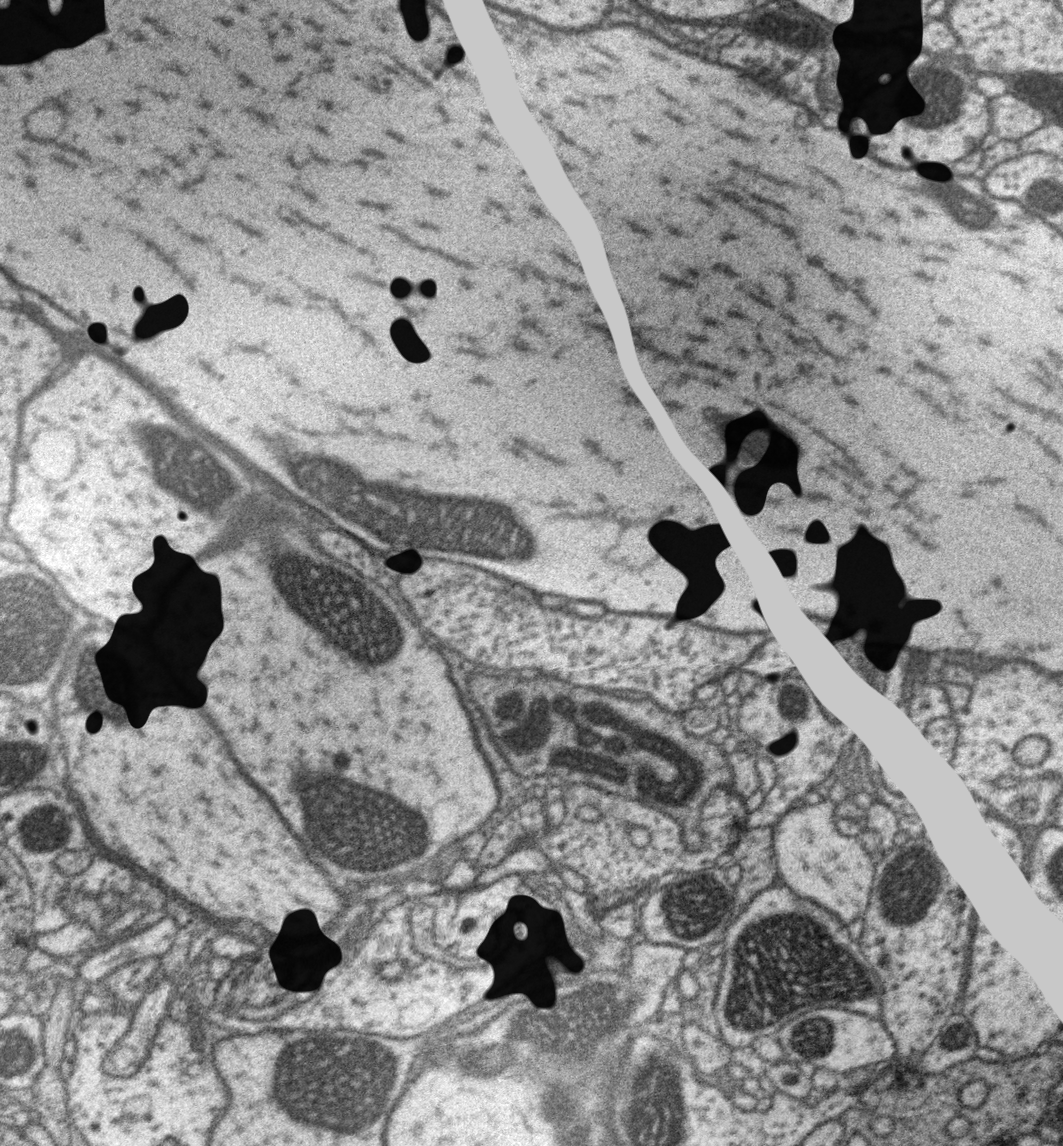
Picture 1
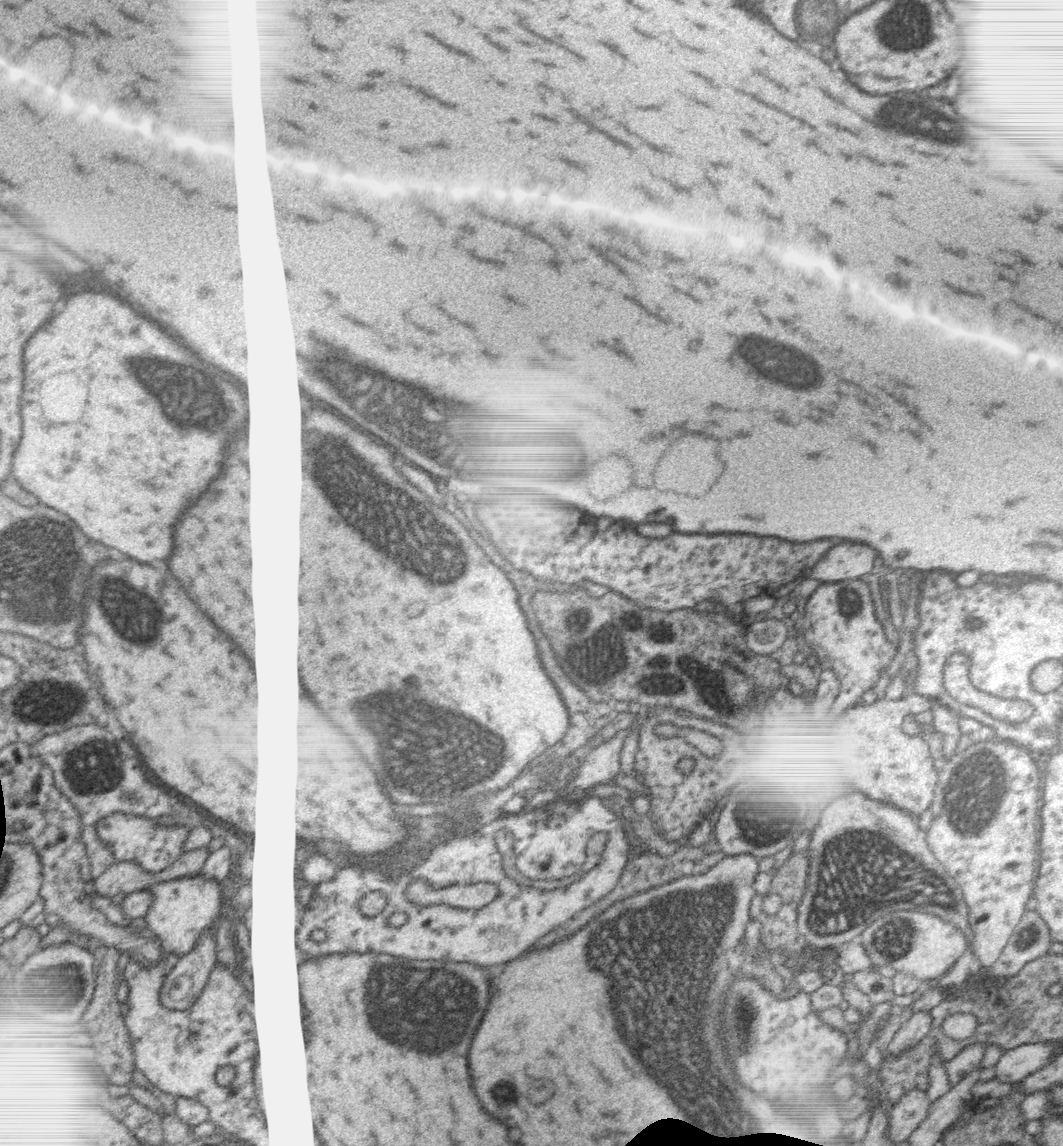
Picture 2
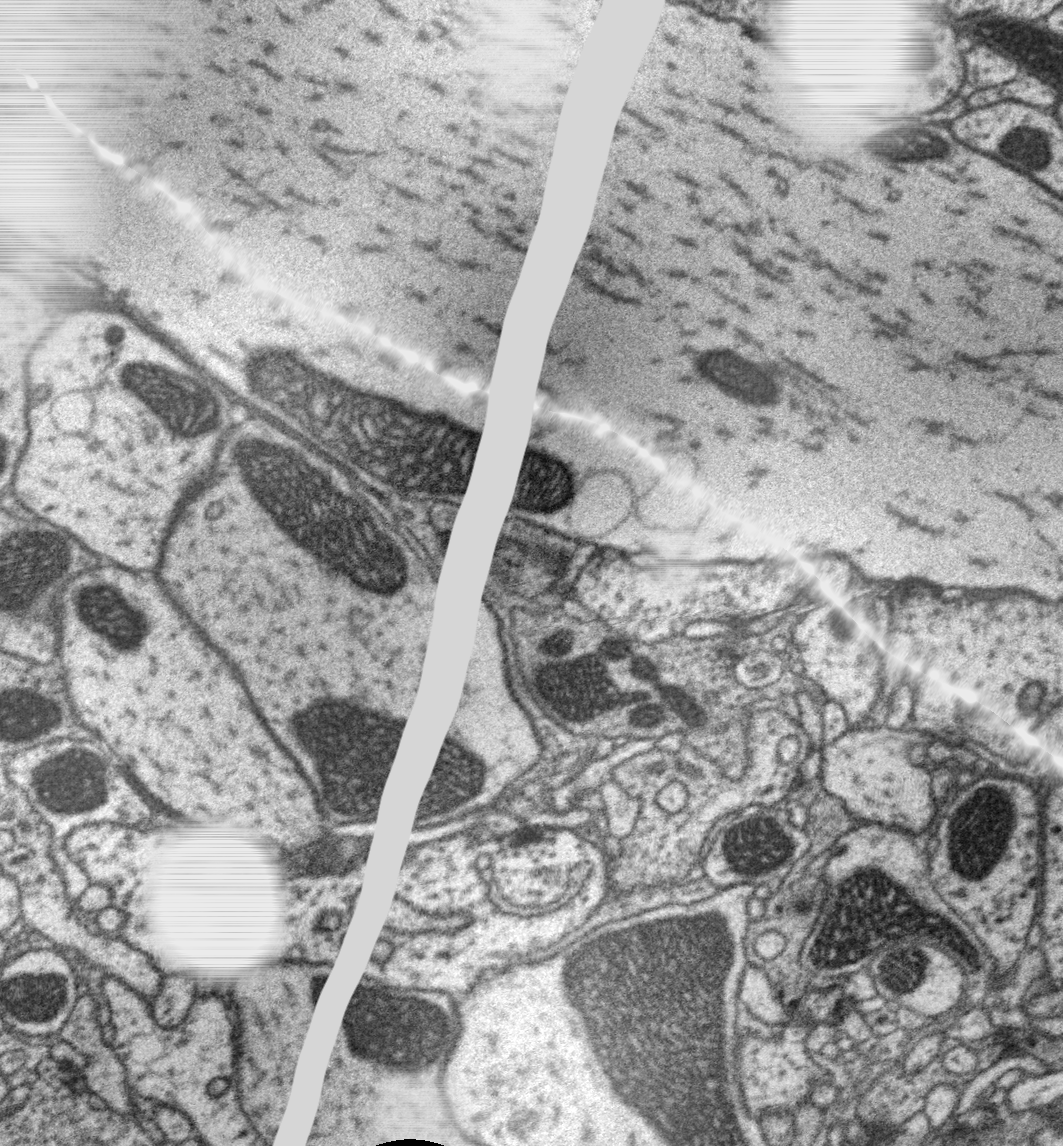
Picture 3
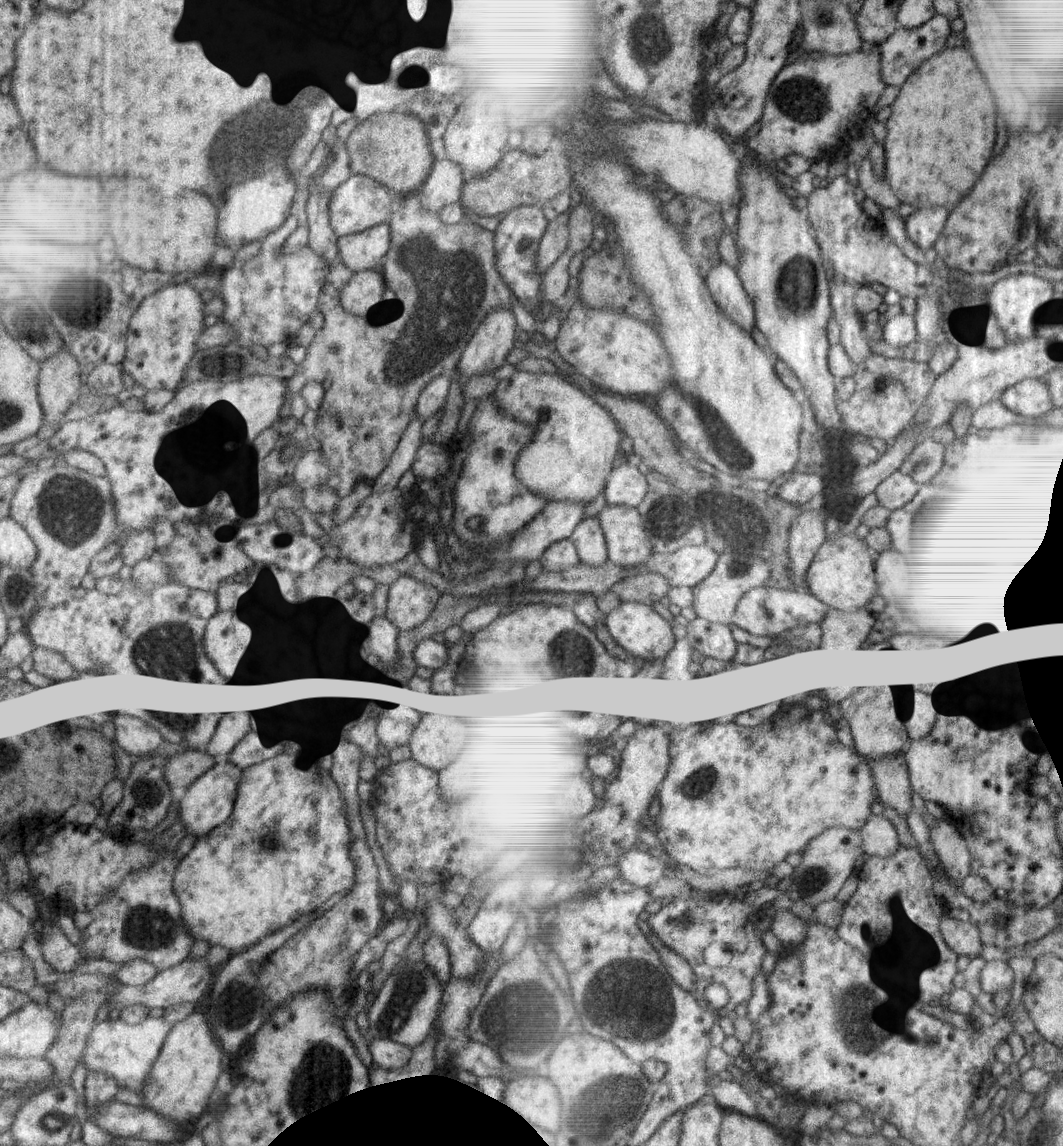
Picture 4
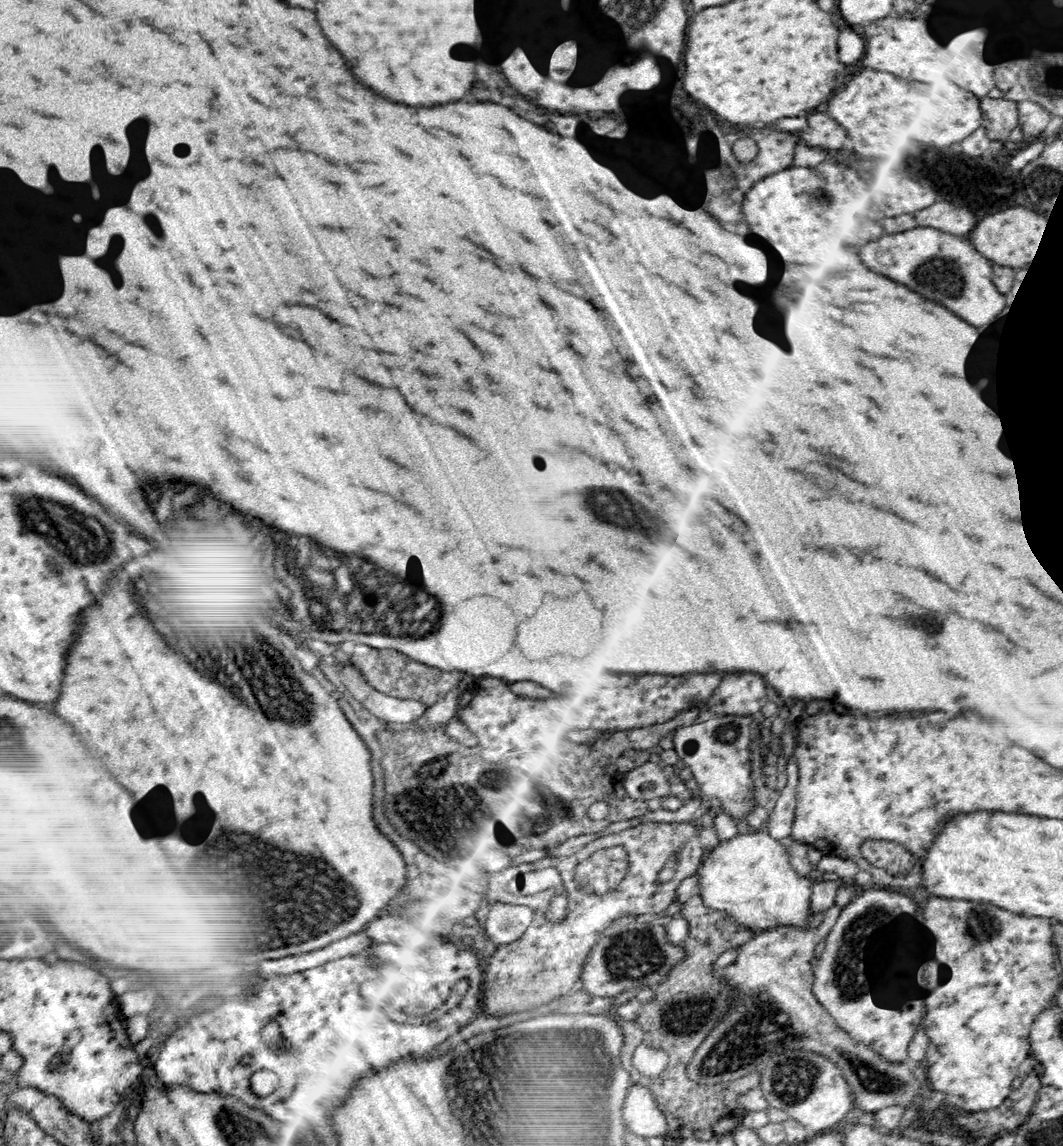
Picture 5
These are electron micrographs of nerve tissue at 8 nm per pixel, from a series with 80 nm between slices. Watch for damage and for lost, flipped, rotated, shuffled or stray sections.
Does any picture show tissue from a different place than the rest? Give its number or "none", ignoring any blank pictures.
4

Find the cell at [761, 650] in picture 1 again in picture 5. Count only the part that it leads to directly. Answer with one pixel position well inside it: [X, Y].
[743, 694]

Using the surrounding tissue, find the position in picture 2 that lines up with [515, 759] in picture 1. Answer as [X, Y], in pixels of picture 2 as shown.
[593, 682]

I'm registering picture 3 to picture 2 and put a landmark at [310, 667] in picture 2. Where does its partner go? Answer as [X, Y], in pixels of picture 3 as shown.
[263, 684]

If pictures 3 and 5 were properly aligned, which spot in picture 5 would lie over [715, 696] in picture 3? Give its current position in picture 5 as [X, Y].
[605, 810]

